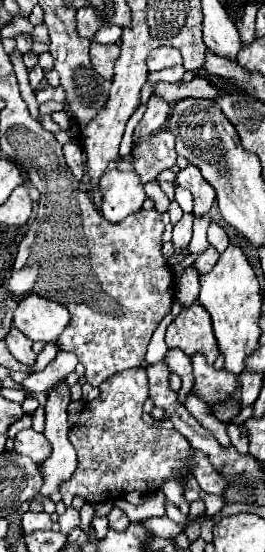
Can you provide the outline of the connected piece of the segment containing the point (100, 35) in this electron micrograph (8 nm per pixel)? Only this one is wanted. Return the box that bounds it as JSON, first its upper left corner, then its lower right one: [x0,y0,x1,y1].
[93,25,121,43]

